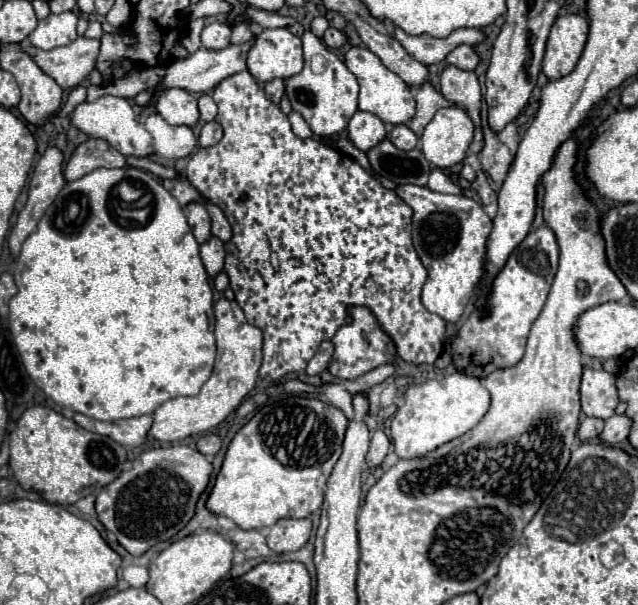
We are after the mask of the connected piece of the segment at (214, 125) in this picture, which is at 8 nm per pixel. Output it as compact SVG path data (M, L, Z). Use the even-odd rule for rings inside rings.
M206 122L202 132L200 132L198 144L200 146L214 146L214 144L218 144L222 140L222 136L224 136L224 130L222 130L222 126L218 122Z

